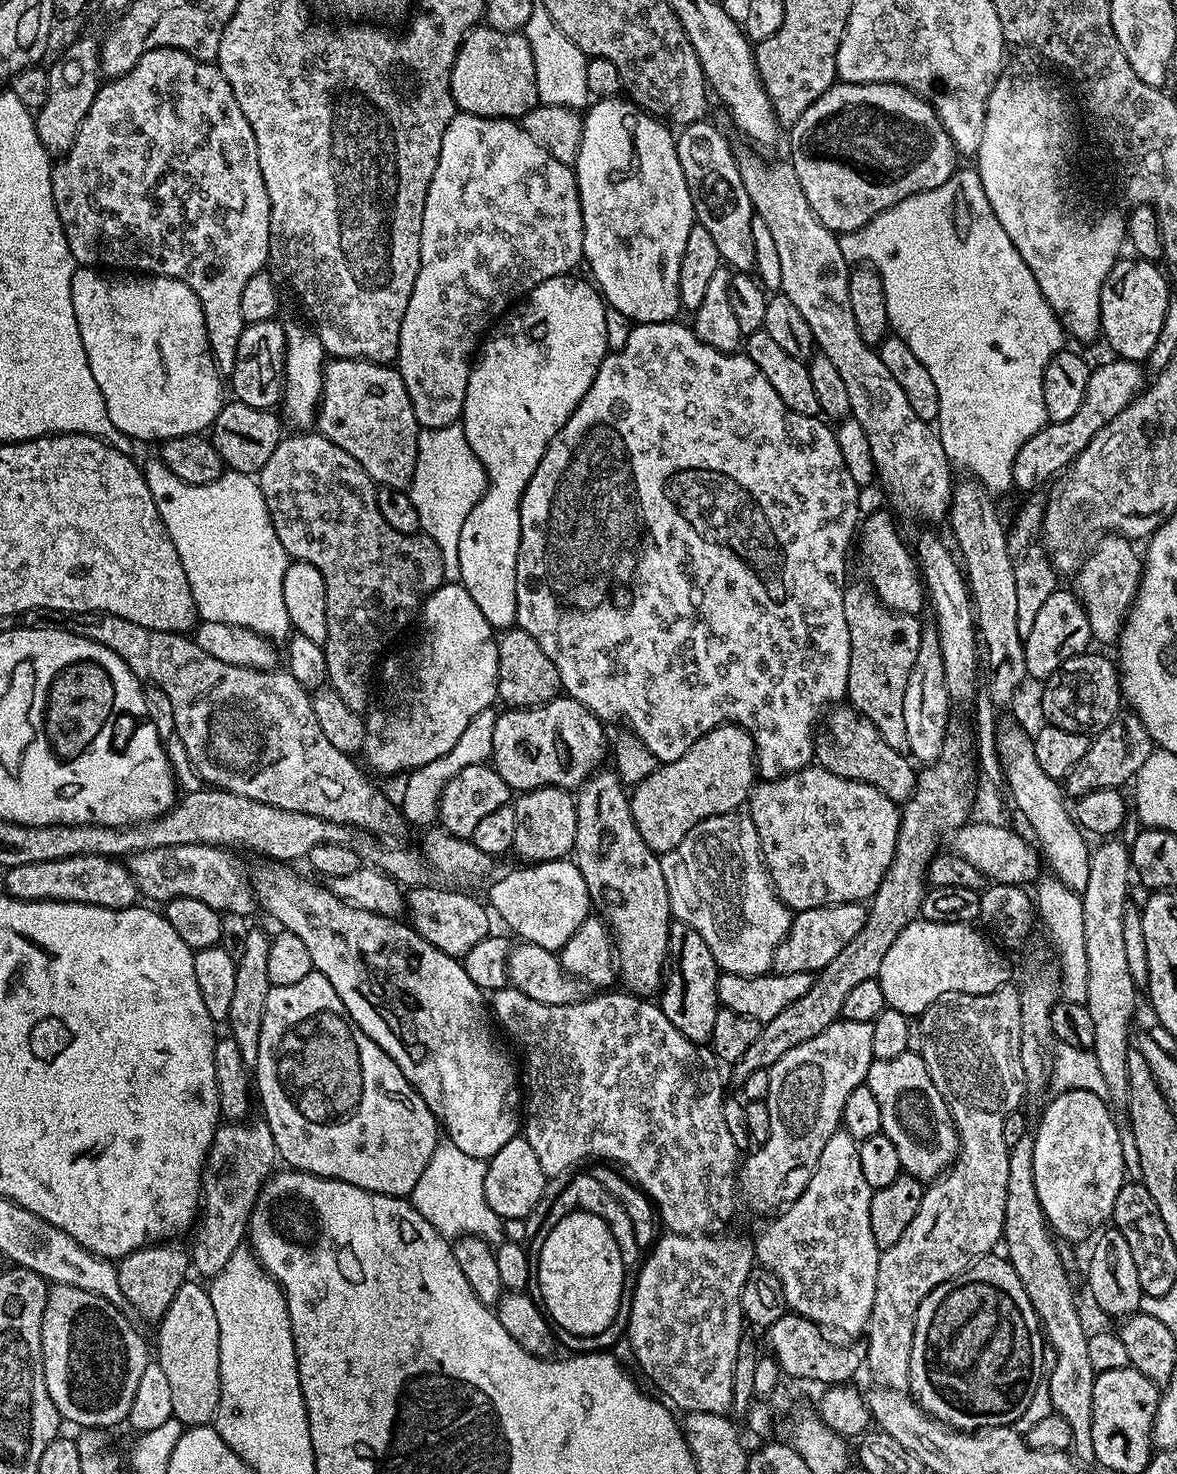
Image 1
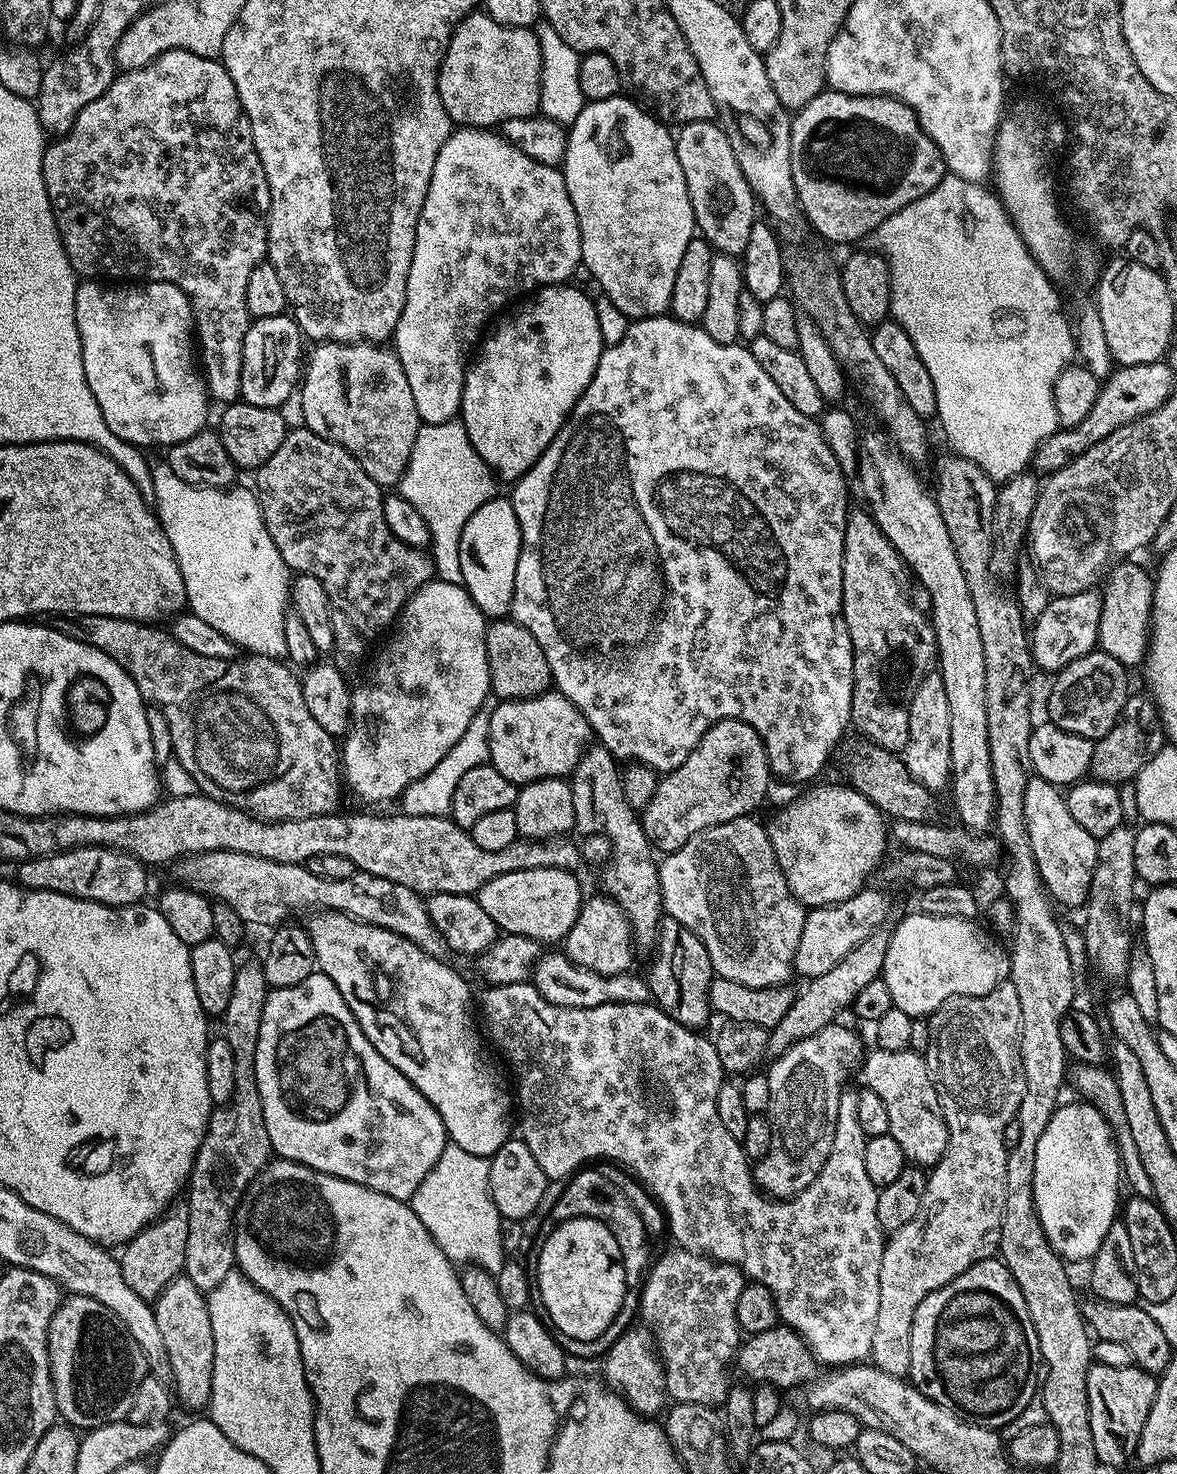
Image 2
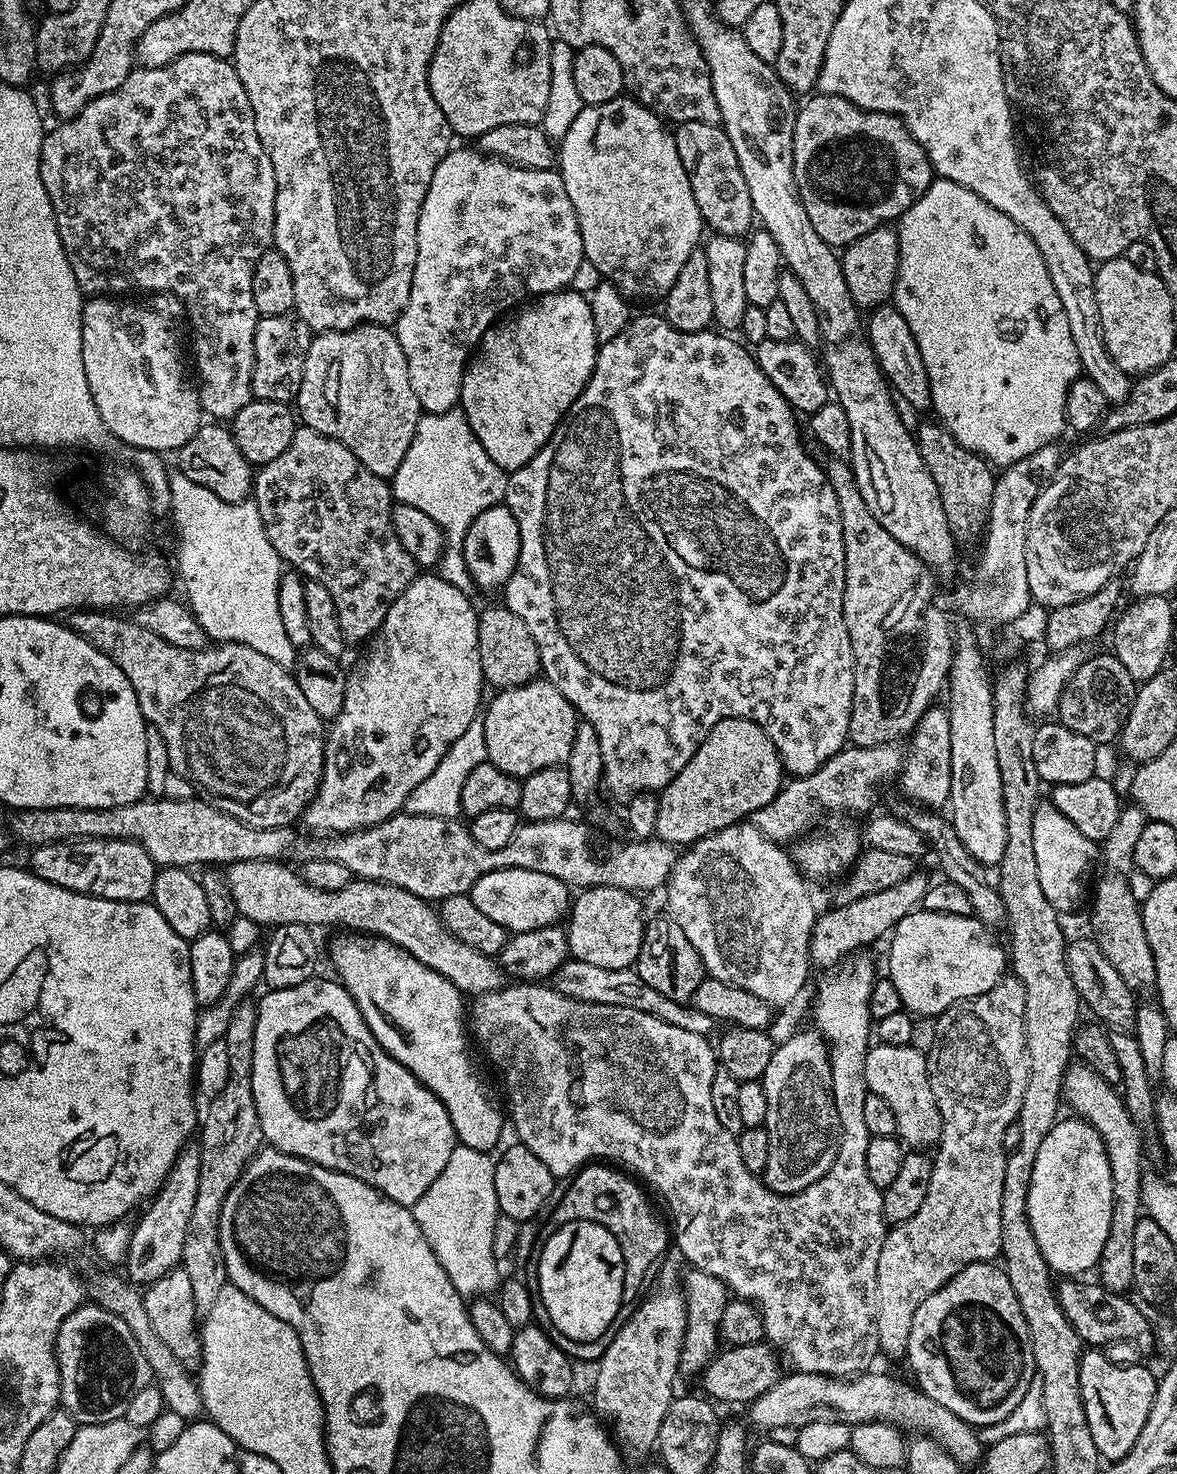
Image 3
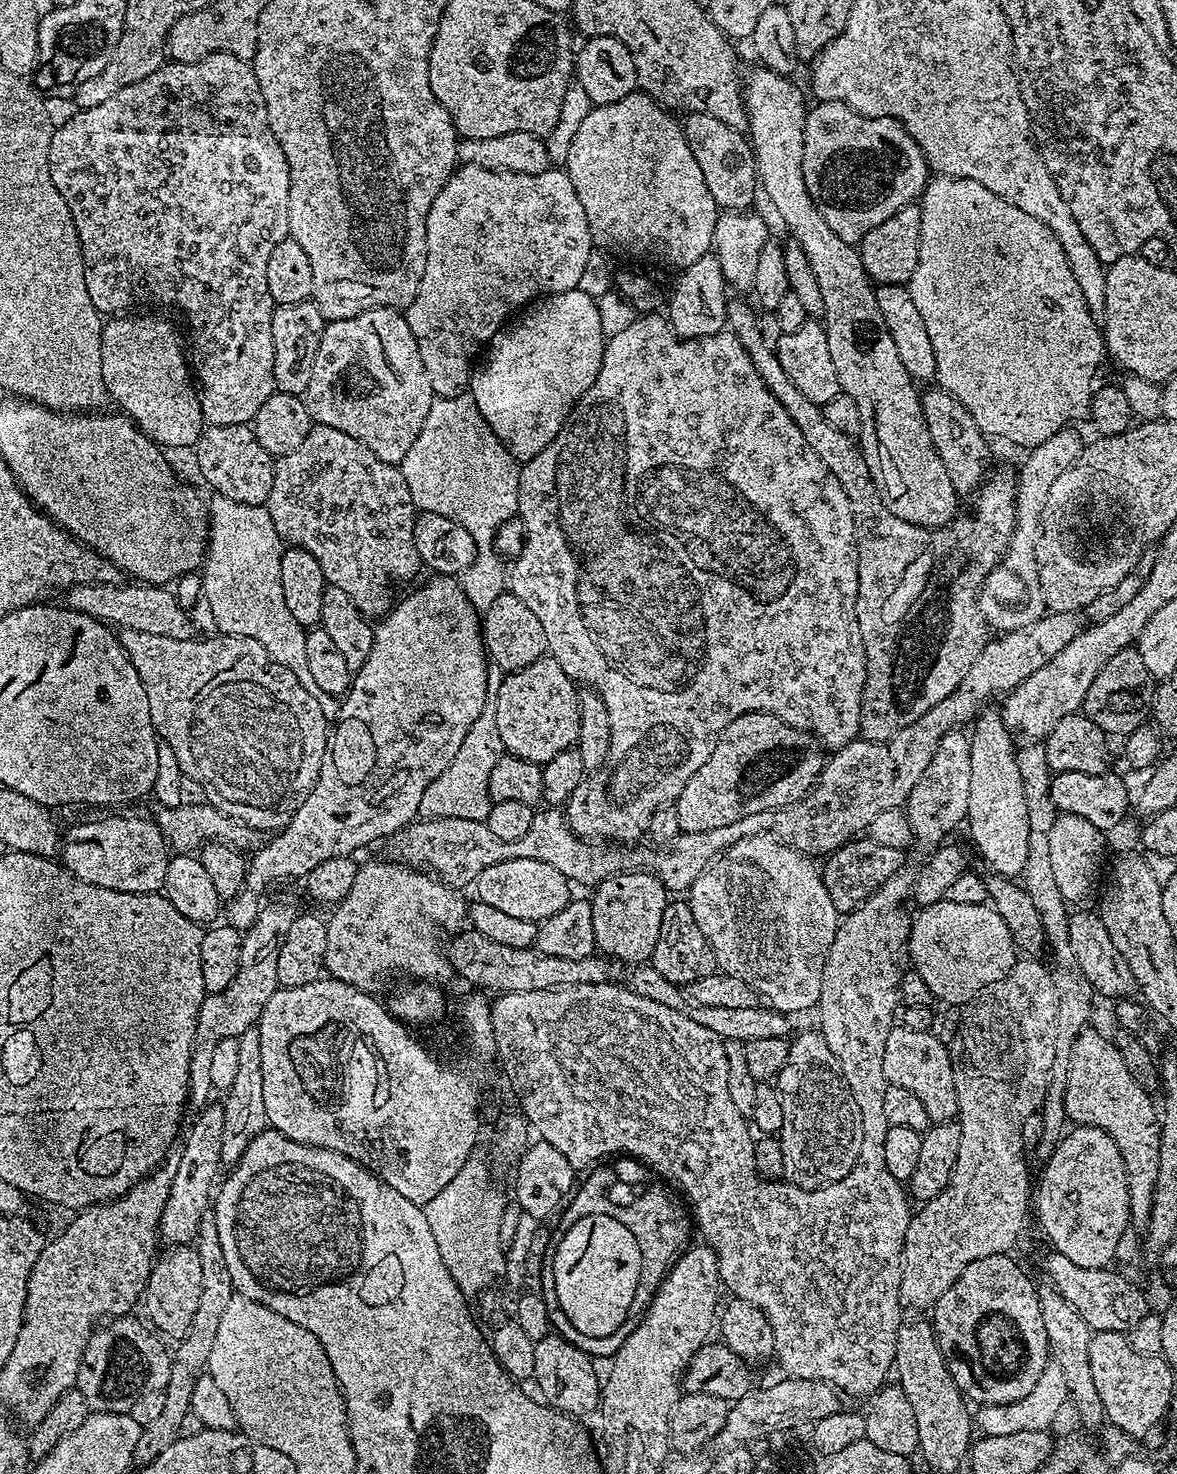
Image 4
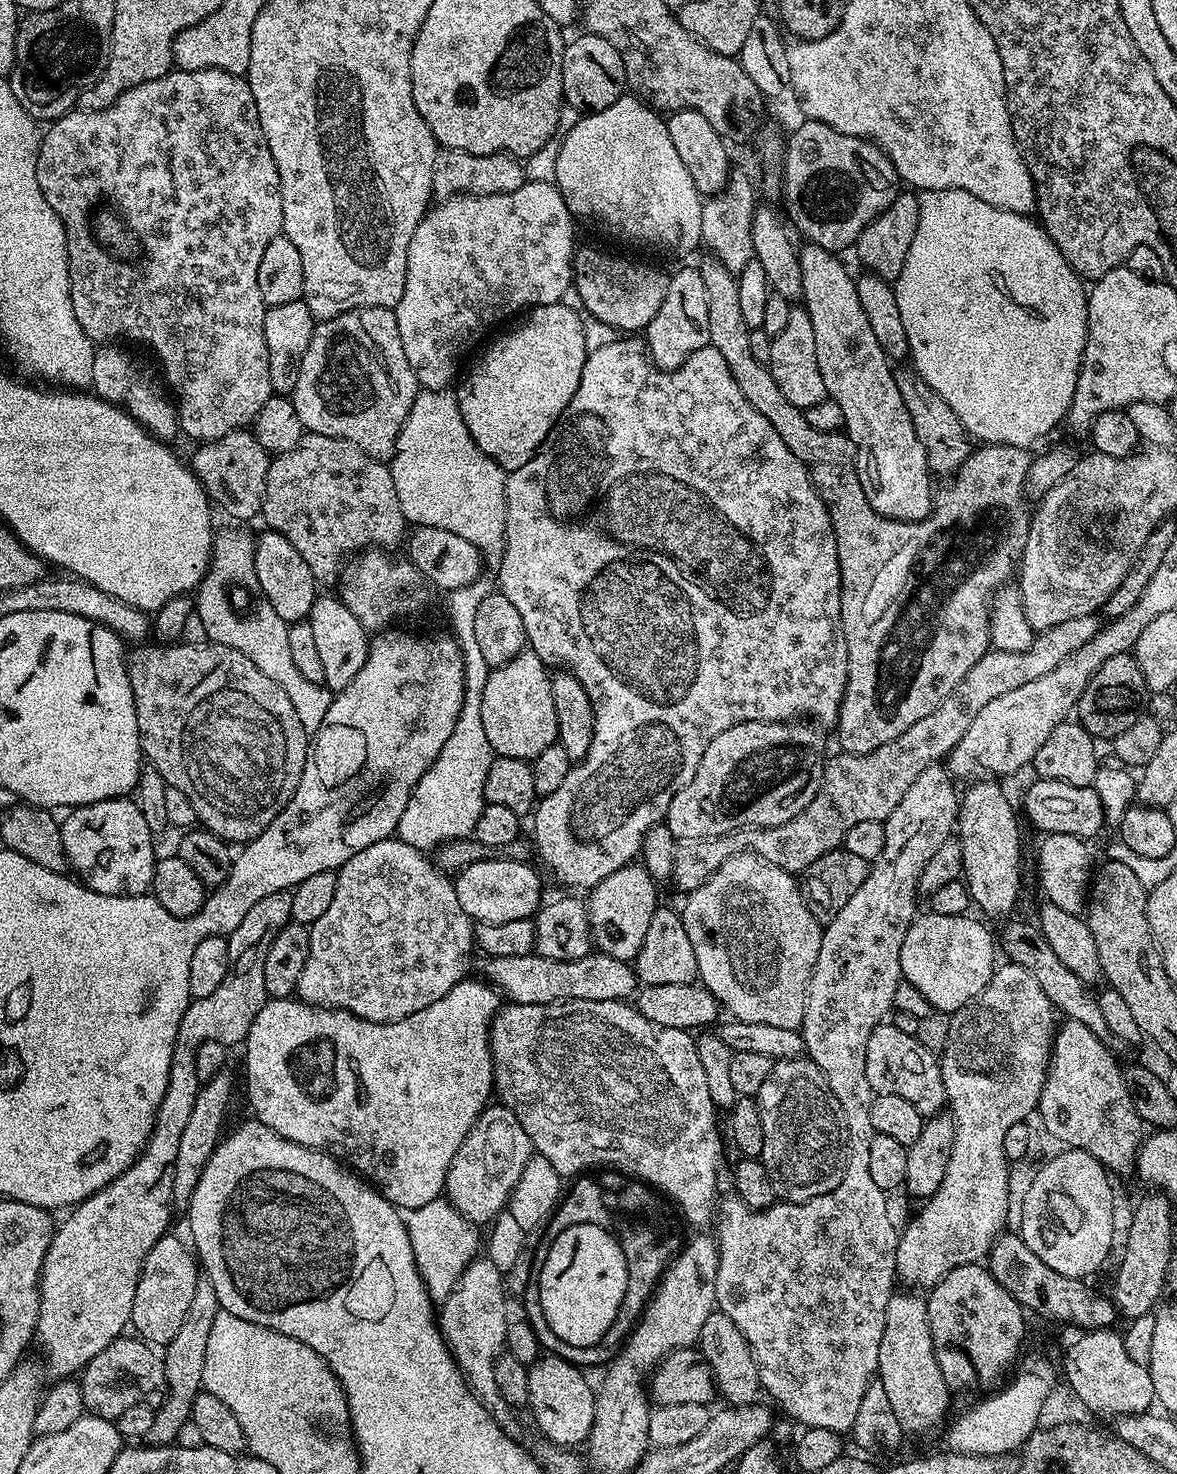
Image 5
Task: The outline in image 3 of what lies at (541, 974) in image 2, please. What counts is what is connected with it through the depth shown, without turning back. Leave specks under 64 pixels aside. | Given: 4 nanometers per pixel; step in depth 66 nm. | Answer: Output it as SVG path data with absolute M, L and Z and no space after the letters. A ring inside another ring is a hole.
M567 959L550 977L551 987L561 992L566 998L574 998L578 1002L590 1002L602 1006L626 1006L634 1010L642 1010L646 1014L654 1014L654 1018L662 1018L662 1022L670 1022L670 1026L682 1026L682 1030L694 1030L694 1034L708 1036L714 1021L702 1010L678 1004L658 994L654 986L646 986L642 978L637 974L635 967L610 970L606 966L593 966L591 962Z

